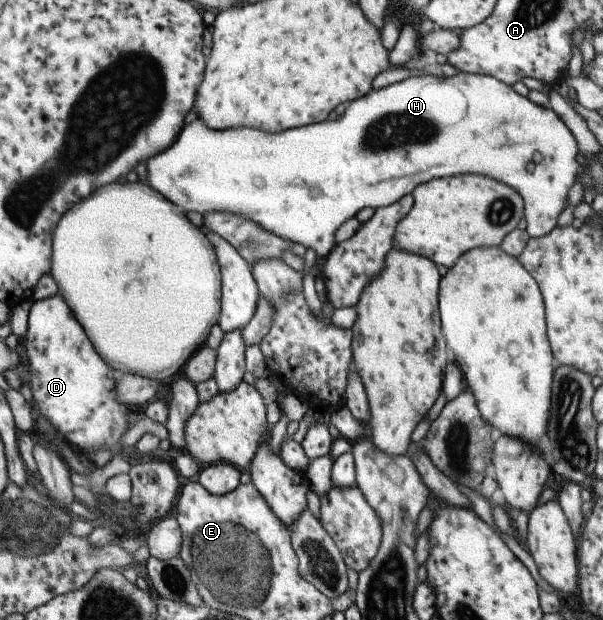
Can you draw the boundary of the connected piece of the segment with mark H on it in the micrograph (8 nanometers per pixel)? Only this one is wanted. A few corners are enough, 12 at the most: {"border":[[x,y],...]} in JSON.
{"border":[[489,75],[409,76],[279,134],[184,125],[145,162],[183,212],[325,258],[361,208],[460,174],[529,239],[571,130]]}

